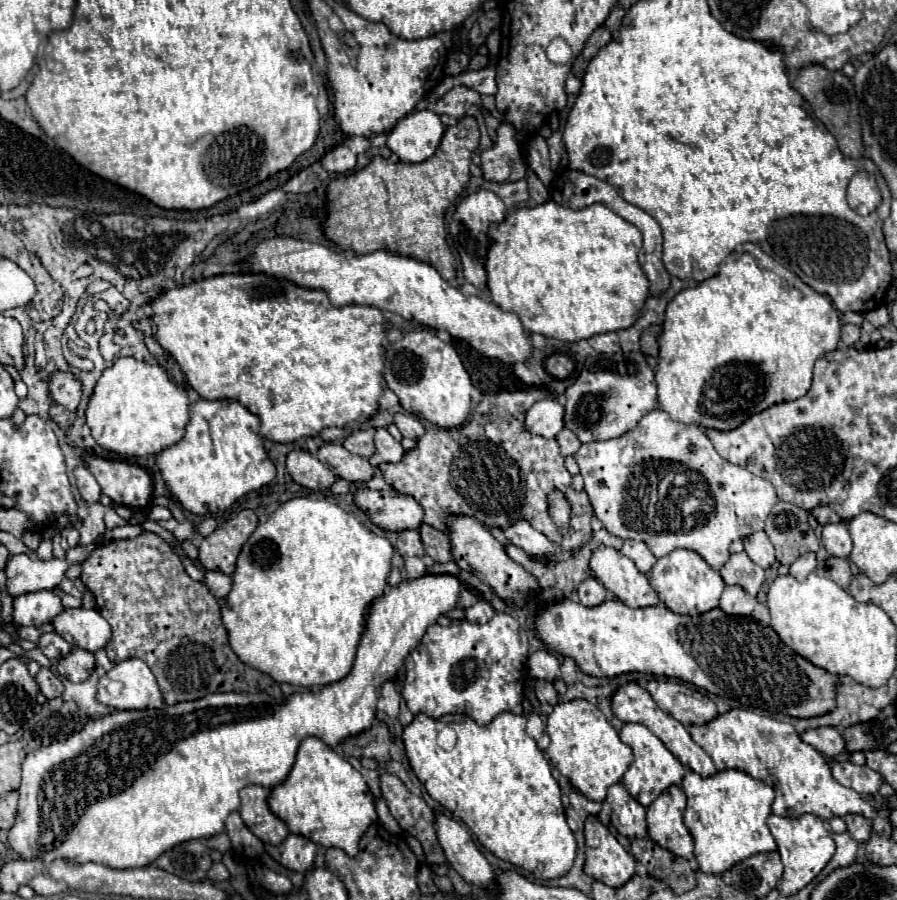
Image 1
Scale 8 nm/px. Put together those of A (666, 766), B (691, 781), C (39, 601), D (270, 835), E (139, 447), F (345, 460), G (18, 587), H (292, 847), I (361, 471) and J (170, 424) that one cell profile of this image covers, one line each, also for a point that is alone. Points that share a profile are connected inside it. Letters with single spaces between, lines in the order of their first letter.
A
B
C
D
E J
F I
G
H

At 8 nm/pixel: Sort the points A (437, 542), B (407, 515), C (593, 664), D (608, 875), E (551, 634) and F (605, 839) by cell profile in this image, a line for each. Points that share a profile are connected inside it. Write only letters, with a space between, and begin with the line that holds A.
A
B
C E
D F

